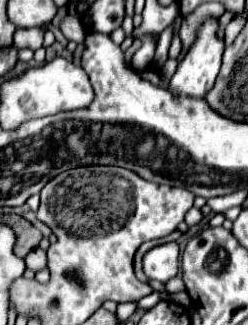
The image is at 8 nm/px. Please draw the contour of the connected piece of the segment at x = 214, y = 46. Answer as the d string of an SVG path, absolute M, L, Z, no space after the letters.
M207 18L197 28L195 42L191 44L171 78L171 92L181 96L205 98L219 74L221 54L225 50L225 42L217 36L217 30L217 18Z

